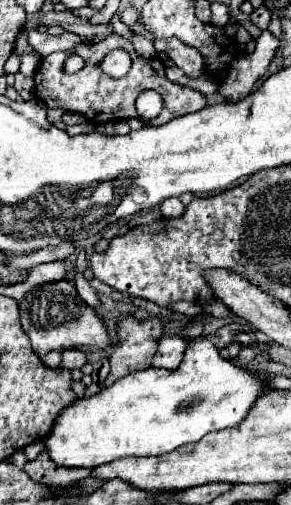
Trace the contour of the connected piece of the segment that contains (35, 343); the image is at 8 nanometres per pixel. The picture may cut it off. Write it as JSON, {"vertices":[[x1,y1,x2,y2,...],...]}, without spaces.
{"vertices":[[59,280,53,284,45,284,25,296,19,304,21,310,21,324,27,332,33,350,43,358,49,352,65,352,65,350,79,350,79,352,105,352,111,348,111,338,107,326,95,314,91,306,87,306,75,290,75,286,67,280]]}

